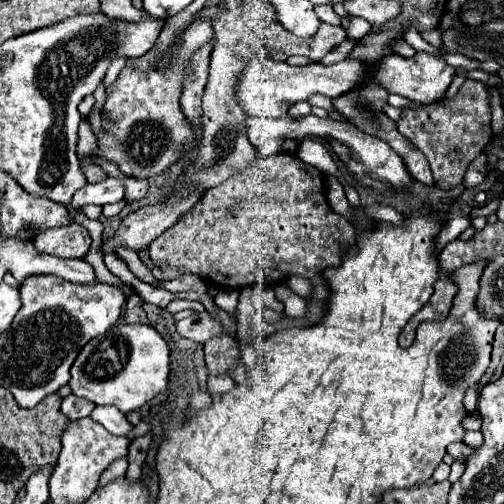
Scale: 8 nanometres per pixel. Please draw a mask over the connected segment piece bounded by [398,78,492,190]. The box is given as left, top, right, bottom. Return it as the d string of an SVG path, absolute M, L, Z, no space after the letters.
M468 78L454 98L434 102L416 110L404 108L402 112L404 116L398 120L398 132L404 134L428 158L436 186L442 190L458 186L466 174L468 164L490 140L492 114L488 104L488 86L484 82Z

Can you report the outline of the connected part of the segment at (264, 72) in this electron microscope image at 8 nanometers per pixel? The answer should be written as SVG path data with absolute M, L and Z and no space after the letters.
M254 54L252 62L242 70L238 84L236 84L236 100L244 108L248 116L260 116L260 118L280 118L288 112L288 108L296 102L308 100L312 94L326 94L330 98L340 96L348 90L352 90L356 84L362 84L366 78L364 66L352 60L342 60L330 66L324 66L320 62L312 62L304 68L294 68L286 62L276 62L270 54Z

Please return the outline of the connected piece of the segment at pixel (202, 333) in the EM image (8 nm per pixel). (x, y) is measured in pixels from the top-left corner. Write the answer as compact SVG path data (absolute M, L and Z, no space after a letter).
M196 312L196 314L192 314L192 316L188 316L188 318L180 320L180 322L176 322L176 332L182 338L188 338L192 342L202 344L208 338L220 334L222 328L220 328L220 324L214 318L210 318L208 312Z

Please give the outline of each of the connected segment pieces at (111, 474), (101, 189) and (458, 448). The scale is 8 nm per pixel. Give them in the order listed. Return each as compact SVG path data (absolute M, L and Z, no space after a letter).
M118 458L116 462L112 462L108 466L108 470L104 470L104 474L100 476L100 486L112 482L118 476L124 476L126 474L126 468L128 468L128 458Z
M106 178L100 184L86 184L84 188L80 188L74 196L72 202L68 204L70 208L80 208L84 204L112 204L112 202L120 202L124 198L124 182L118 178Z
M452 444L452 446L448 446L448 454L450 456L454 456L456 460L468 460L472 454L476 452L476 448L472 448L472 446L468 446L468 444Z

